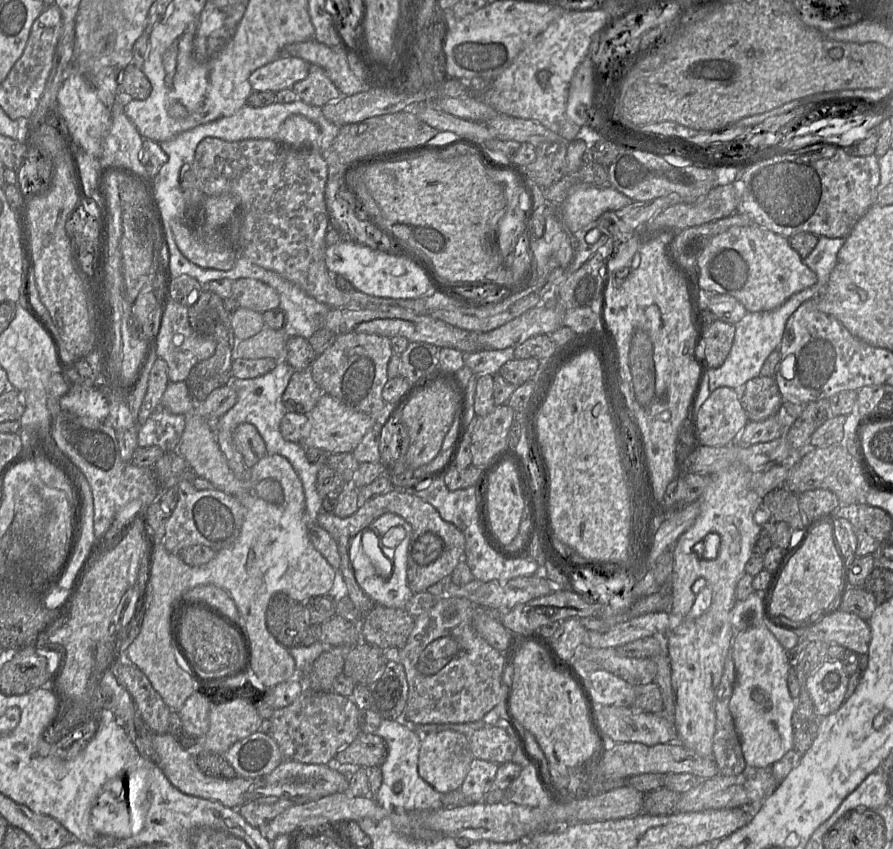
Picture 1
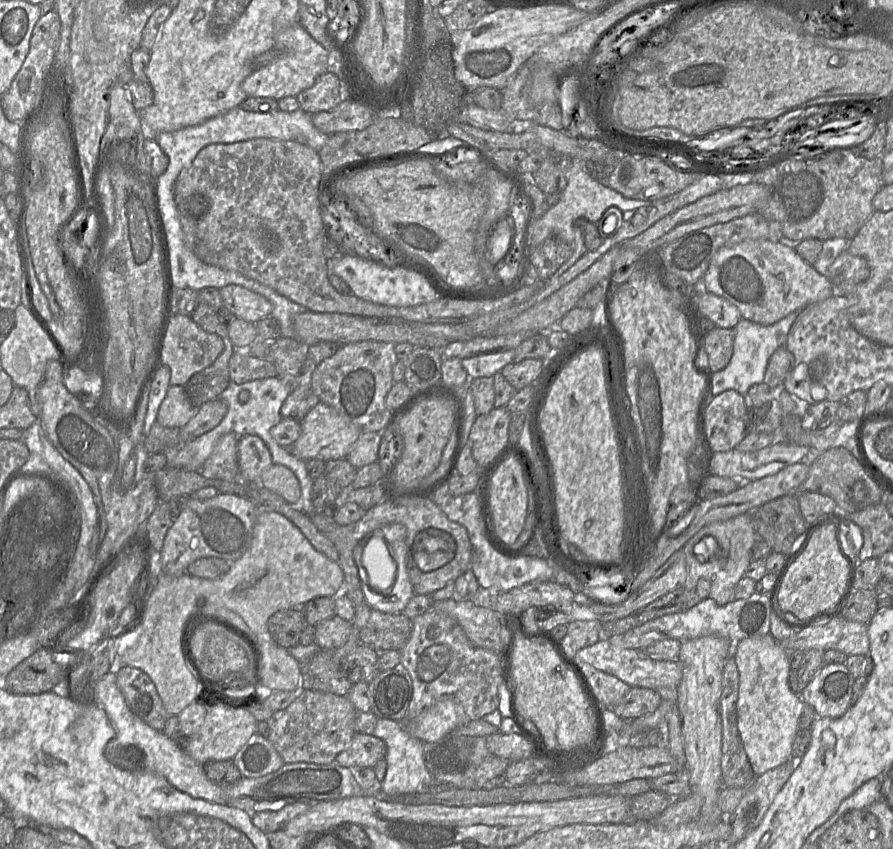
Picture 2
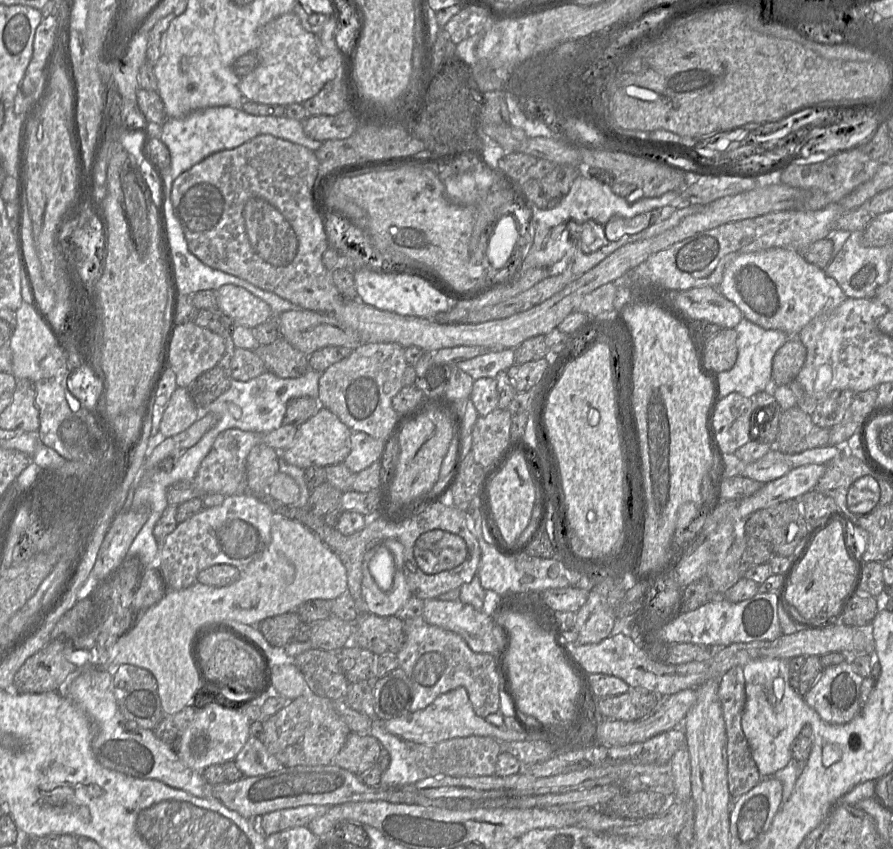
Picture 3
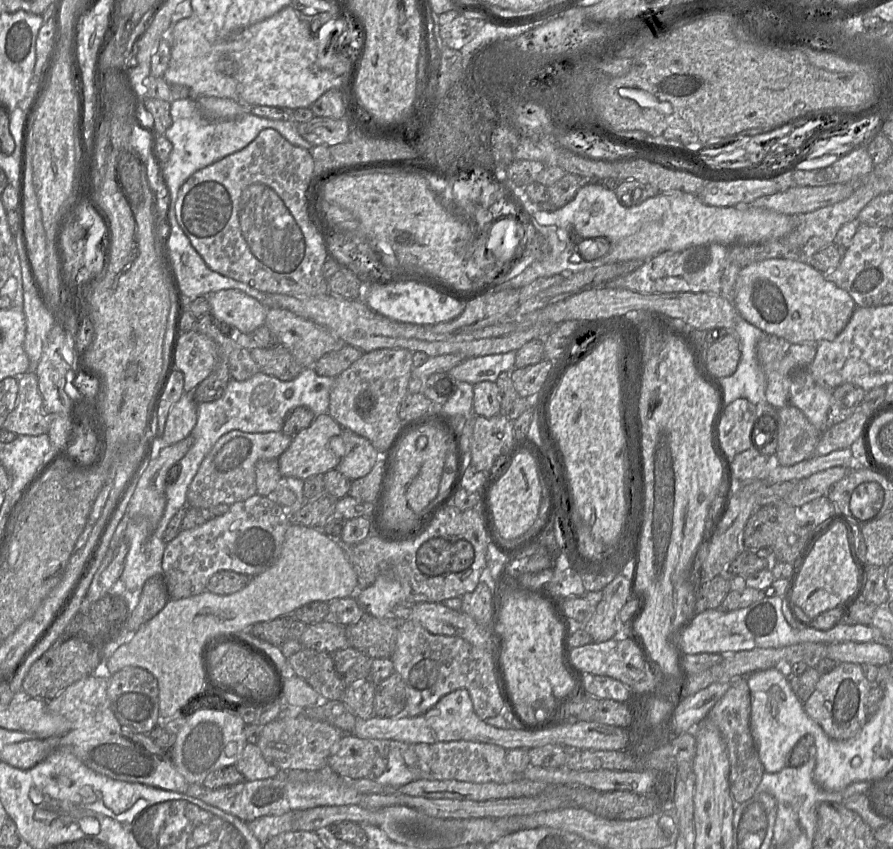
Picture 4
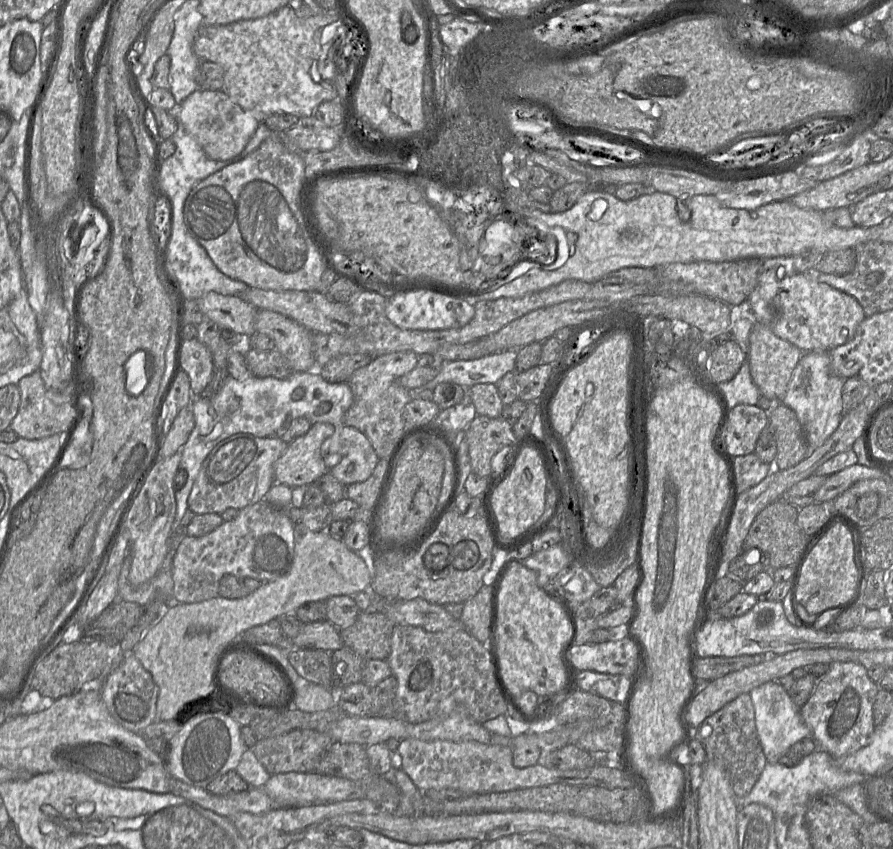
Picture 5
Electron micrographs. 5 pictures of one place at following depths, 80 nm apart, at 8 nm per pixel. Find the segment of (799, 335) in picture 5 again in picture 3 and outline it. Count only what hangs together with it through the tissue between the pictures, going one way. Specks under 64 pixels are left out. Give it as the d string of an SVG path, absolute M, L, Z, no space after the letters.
M782 248L738 256L725 270L718 290L739 308L745 319L764 329L781 330L790 337L797 337L801 329L816 316L833 311L847 298L824 269L809 263L801 252Z

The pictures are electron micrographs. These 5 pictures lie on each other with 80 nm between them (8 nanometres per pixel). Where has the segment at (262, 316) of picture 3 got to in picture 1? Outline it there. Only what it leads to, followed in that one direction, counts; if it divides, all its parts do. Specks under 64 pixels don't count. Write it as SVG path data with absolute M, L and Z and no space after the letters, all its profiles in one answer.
M252 278L233 281L232 297L238 307L264 313L279 307L280 298L271 286Z

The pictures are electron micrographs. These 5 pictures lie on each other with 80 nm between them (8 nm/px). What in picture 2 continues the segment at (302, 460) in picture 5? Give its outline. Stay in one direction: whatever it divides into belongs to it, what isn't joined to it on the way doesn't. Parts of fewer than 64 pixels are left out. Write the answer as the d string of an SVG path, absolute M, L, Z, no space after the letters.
M321 401L307 413L300 421L300 425L299 438L288 449L304 461L320 459L327 462L346 458L362 432L358 426Z

